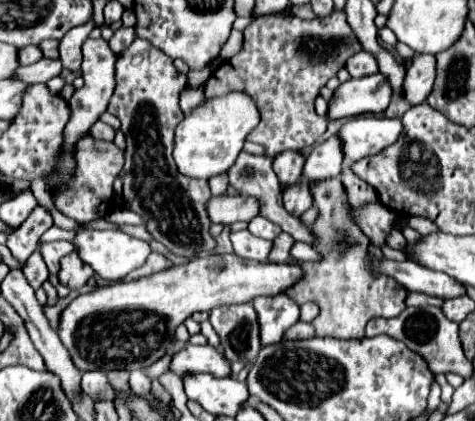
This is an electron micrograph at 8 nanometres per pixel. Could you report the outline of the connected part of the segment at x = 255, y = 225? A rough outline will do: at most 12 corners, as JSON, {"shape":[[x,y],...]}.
{"shape":[[256,215],[248,231],[262,239],[276,239],[282,231],[272,221]]}

